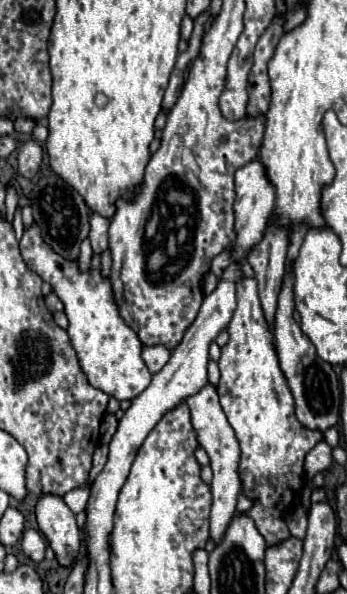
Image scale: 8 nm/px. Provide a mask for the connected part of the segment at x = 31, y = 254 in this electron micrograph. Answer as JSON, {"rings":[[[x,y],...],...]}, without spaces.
{"rings":[[[36,225],[24,231],[24,237],[20,241],[20,251],[28,269],[38,273],[42,281],[50,283],[54,293],[62,299],[64,311],[70,321],[68,335],[90,385],[118,401],[130,401],[136,395],[140,395],[148,387],[152,375],[140,357],[142,343],[138,335],[122,321],[118,313],[118,307],[112,297],[110,281],[102,279],[100,275],[100,257],[94,255],[90,271],[80,273],[76,261],[70,263],[62,259],[42,241]]]}

